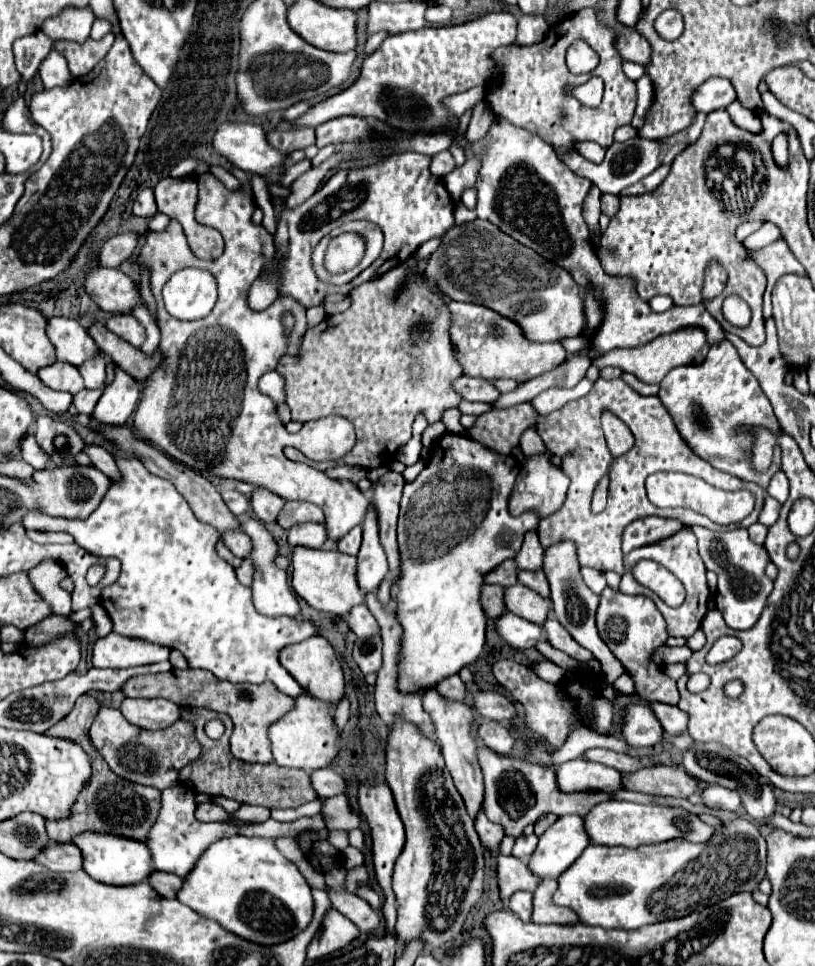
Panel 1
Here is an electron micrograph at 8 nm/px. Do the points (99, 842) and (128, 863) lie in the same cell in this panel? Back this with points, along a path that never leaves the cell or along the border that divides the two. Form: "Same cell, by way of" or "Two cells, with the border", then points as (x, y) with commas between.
Same cell, by way of (114, 851)

